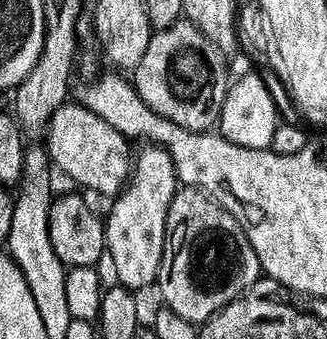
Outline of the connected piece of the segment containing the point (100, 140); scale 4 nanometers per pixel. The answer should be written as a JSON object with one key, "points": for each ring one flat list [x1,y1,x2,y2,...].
{"points":[[69,101,50,117,46,128,46,146,51,166,57,172,69,175,85,192,115,197,124,189,132,170,133,152,128,152,129,140,114,125,106,125,98,113,86,109,79,102]]}

